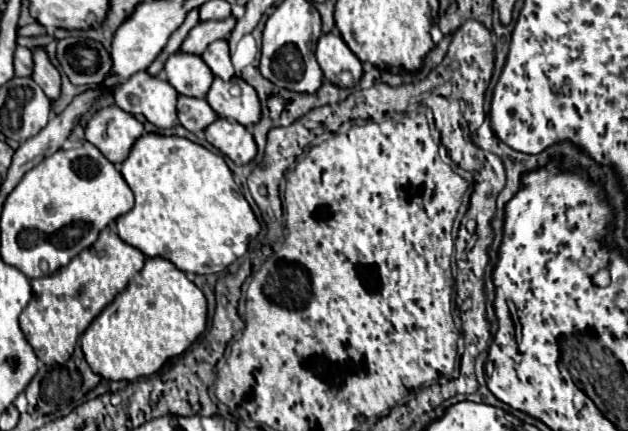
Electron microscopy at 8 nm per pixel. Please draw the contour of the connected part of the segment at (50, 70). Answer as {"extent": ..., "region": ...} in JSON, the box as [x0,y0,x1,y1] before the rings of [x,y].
{"extent":[33,49,61,101],"region":[[[35,49],[33,61],[35,61],[33,81],[45,91],[45,95],[51,101],[57,101],[59,95],[61,95],[61,73],[57,71],[57,67],[51,65],[45,49]]]}

